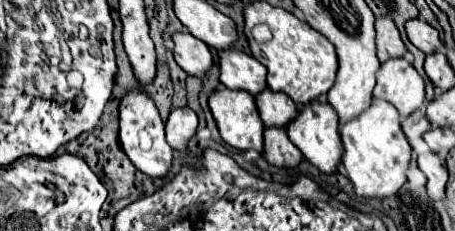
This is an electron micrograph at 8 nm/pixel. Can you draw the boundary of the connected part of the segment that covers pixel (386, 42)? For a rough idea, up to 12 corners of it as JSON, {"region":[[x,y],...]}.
{"region":[[390,16],[376,18],[378,60],[400,58],[406,46]]}

